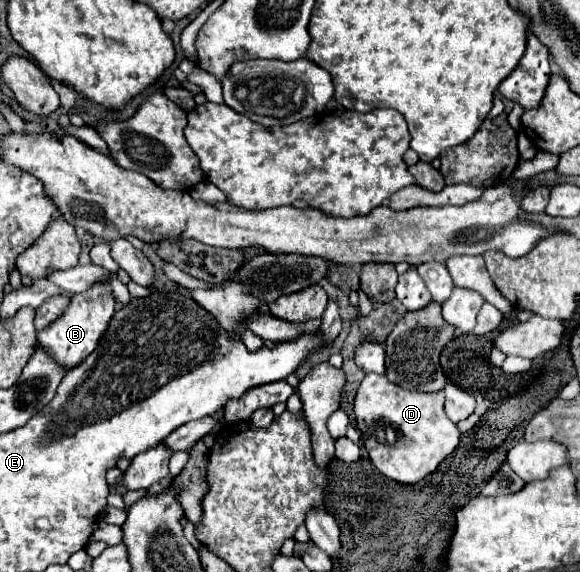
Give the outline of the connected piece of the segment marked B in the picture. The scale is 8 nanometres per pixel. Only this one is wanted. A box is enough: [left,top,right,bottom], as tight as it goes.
[38,283,116,367]

